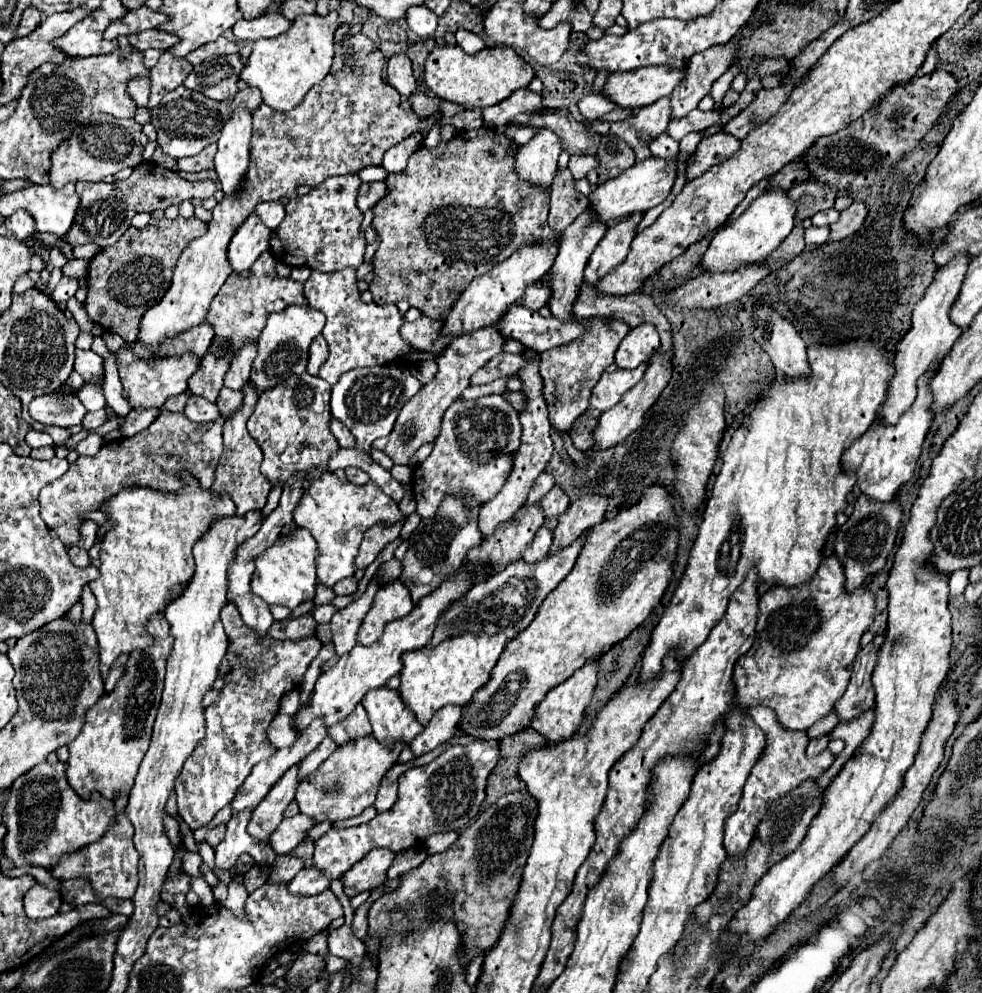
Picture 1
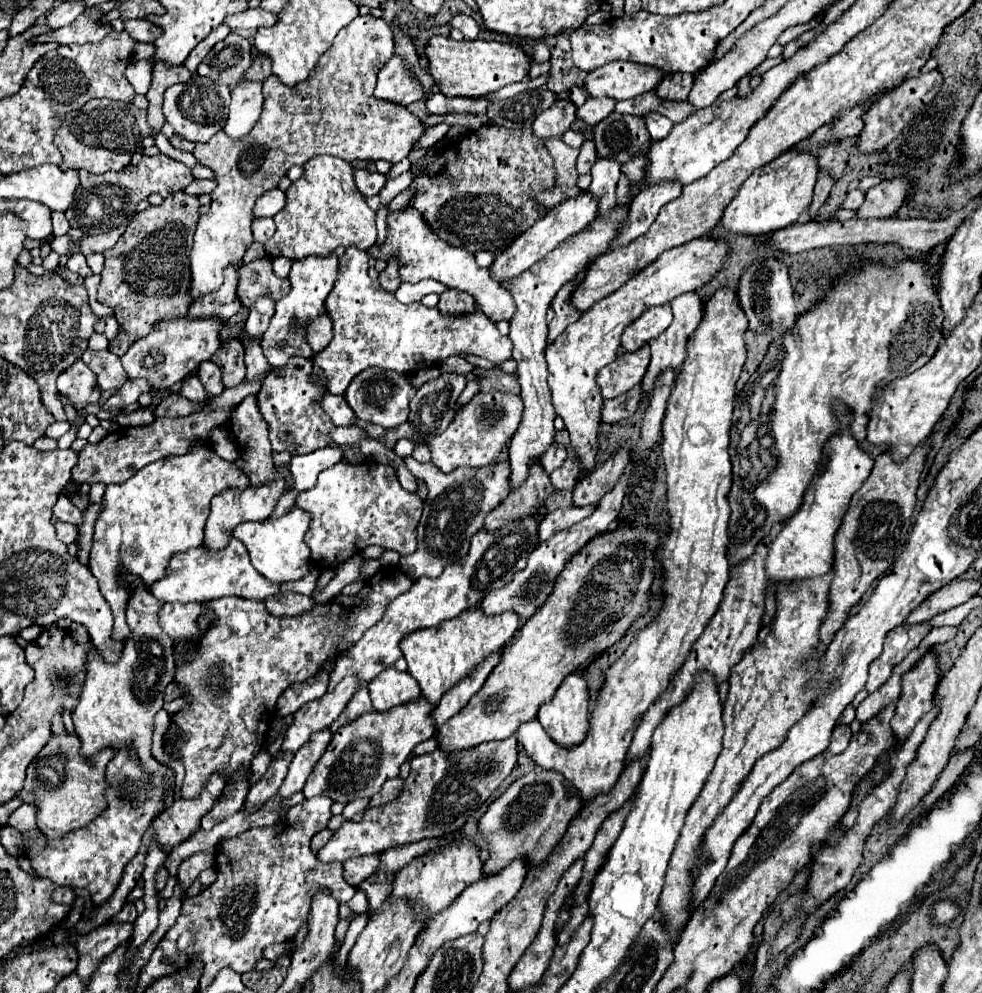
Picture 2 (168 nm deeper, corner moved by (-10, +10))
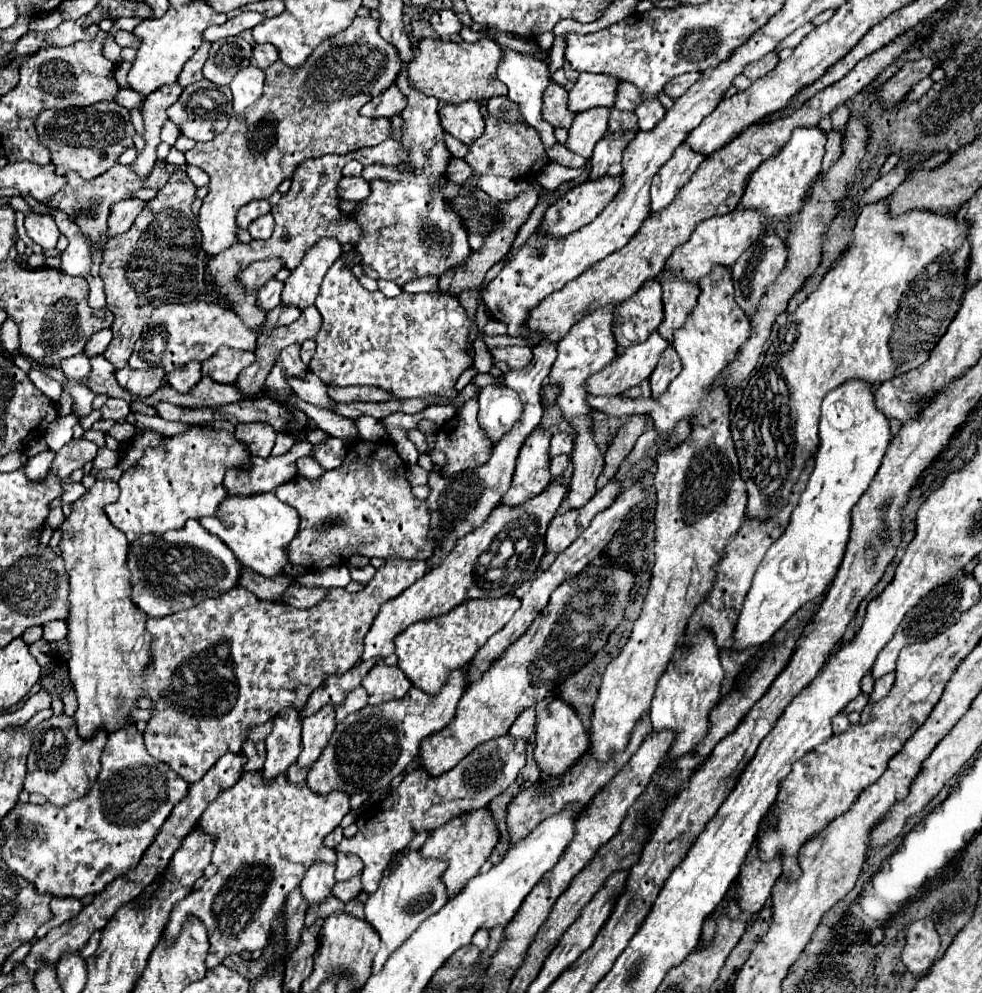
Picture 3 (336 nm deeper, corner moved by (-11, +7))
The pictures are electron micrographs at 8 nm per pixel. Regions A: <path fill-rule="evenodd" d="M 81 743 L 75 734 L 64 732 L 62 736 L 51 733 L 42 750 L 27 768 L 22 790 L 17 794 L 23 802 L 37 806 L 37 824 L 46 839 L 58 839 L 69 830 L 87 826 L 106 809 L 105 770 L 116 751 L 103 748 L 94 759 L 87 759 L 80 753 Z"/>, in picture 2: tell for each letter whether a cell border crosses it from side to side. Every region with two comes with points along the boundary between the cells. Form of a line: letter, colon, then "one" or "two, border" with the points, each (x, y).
A: one

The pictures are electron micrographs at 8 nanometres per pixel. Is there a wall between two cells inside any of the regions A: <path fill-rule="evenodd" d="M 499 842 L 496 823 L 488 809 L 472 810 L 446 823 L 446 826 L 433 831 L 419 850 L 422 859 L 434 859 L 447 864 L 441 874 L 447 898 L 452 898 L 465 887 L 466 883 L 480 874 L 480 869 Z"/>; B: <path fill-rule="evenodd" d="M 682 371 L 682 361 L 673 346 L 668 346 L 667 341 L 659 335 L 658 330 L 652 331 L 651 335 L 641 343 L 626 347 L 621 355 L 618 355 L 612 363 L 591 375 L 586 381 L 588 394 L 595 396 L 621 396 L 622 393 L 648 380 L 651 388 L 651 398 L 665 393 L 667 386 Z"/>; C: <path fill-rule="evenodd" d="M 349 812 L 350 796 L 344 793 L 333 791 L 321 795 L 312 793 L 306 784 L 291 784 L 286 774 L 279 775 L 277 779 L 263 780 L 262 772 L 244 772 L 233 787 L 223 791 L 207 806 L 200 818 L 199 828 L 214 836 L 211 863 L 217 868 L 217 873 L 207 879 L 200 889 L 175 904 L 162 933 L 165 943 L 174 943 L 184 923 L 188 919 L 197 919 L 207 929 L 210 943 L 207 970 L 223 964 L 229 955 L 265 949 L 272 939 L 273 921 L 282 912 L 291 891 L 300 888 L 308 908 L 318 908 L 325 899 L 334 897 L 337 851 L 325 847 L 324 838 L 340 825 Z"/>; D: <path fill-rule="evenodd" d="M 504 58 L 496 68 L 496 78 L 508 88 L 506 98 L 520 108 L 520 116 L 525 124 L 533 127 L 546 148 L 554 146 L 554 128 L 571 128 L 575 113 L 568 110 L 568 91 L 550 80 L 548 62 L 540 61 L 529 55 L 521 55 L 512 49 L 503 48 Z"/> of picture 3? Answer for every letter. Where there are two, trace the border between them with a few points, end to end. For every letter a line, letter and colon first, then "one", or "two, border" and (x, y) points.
A: one
B: two, border (668, 346), (661, 352), (648, 379)
C: two, border (335, 865), (320, 861), (313, 863), (300, 880), (300, 887)
D: two, border (550, 80), (541, 96), (540, 114), (553, 128)

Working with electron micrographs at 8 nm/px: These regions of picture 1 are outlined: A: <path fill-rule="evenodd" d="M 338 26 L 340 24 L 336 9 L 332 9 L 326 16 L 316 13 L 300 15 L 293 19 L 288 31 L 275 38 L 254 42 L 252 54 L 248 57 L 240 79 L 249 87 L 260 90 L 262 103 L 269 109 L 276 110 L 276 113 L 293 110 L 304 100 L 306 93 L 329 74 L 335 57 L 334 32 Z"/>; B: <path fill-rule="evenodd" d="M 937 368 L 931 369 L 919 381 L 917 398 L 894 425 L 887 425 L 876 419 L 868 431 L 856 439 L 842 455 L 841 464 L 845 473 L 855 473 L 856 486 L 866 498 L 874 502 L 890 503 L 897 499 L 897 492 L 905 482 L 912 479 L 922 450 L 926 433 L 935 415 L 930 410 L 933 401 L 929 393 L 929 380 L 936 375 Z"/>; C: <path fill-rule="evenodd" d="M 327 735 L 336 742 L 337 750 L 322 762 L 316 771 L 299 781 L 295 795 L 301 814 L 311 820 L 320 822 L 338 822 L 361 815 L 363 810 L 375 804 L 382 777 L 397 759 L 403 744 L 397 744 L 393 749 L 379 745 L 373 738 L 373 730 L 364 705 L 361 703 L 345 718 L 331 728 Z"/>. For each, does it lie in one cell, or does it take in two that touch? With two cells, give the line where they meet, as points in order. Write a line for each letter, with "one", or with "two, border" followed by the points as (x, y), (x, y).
A: one
B: one
C: two, border (371, 736), (357, 737), (337, 745)

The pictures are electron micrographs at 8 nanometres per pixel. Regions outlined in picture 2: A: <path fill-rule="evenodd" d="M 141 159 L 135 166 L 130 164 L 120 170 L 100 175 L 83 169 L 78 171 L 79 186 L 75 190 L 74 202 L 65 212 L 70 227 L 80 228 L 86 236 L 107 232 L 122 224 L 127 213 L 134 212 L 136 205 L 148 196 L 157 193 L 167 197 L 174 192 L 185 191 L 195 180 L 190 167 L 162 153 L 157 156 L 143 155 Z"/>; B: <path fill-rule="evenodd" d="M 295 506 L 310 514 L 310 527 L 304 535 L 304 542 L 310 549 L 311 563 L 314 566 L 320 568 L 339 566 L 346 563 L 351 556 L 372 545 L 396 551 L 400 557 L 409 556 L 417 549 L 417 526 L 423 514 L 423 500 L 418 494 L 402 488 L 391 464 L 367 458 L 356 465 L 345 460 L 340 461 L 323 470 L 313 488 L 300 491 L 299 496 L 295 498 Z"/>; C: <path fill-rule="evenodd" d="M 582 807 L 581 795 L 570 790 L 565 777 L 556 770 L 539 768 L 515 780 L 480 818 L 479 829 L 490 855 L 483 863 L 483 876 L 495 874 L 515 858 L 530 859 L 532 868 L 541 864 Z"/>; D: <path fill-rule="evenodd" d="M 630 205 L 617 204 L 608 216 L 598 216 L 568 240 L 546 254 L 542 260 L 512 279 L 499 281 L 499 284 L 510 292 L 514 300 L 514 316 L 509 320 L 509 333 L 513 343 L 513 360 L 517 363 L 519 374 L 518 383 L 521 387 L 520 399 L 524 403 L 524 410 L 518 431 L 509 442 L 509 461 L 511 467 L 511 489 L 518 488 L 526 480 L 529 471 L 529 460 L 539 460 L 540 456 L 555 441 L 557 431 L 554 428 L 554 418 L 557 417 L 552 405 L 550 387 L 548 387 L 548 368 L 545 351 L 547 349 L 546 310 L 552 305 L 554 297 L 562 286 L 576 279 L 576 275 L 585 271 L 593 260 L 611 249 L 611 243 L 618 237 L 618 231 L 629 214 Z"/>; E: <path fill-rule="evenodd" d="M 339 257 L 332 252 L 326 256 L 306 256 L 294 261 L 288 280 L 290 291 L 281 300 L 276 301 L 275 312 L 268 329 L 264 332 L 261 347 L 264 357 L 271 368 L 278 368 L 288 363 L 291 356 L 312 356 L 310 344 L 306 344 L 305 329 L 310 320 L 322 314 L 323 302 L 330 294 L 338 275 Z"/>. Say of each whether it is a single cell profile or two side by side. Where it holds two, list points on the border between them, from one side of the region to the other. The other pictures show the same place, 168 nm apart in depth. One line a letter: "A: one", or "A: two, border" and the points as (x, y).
A: one
B: one
C: one
D: one
E: one

